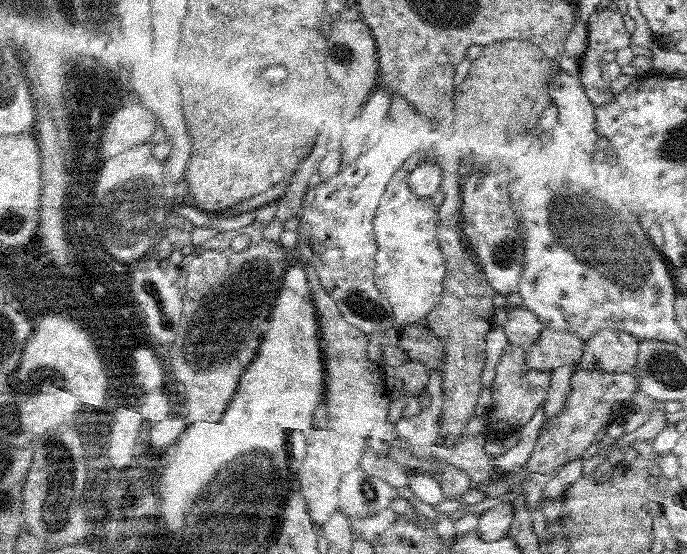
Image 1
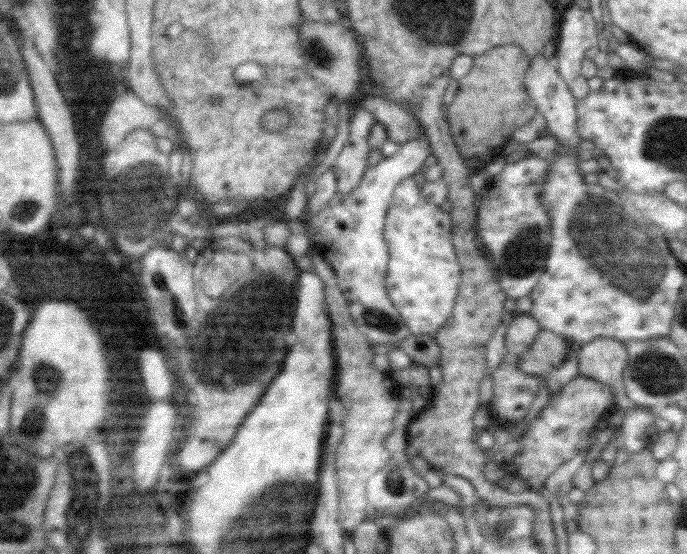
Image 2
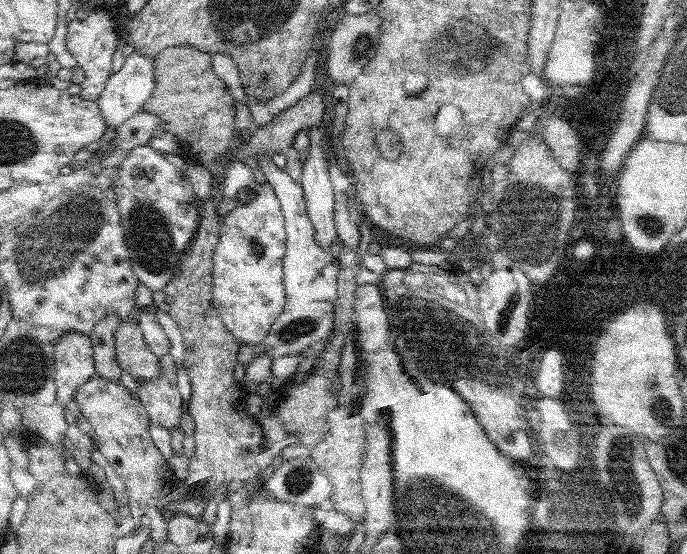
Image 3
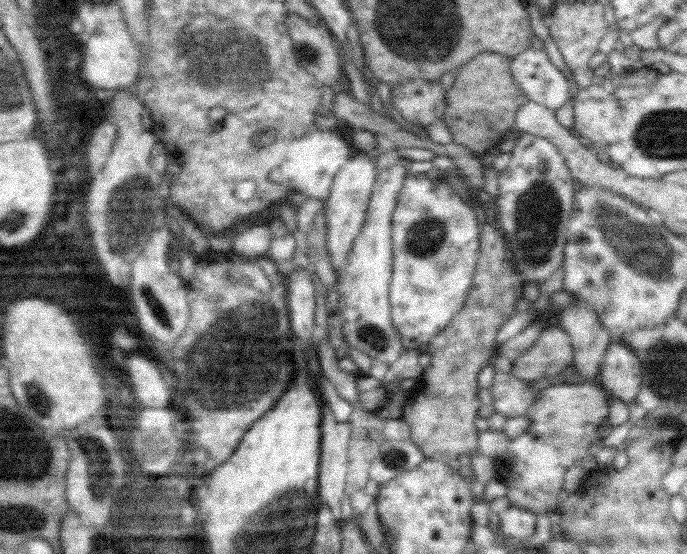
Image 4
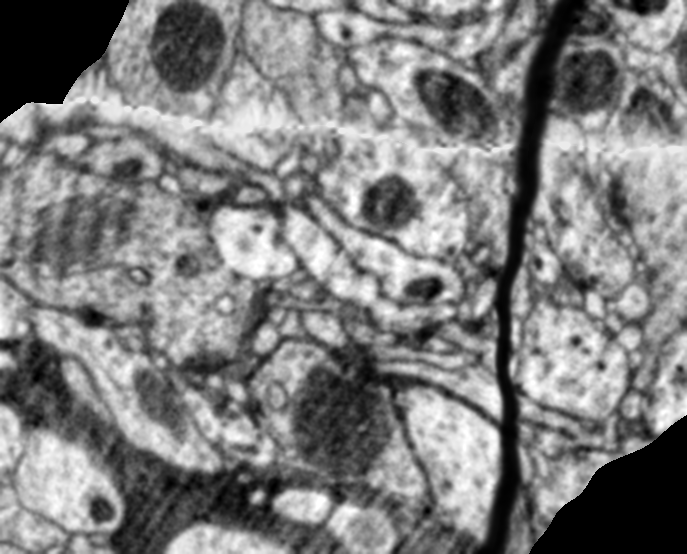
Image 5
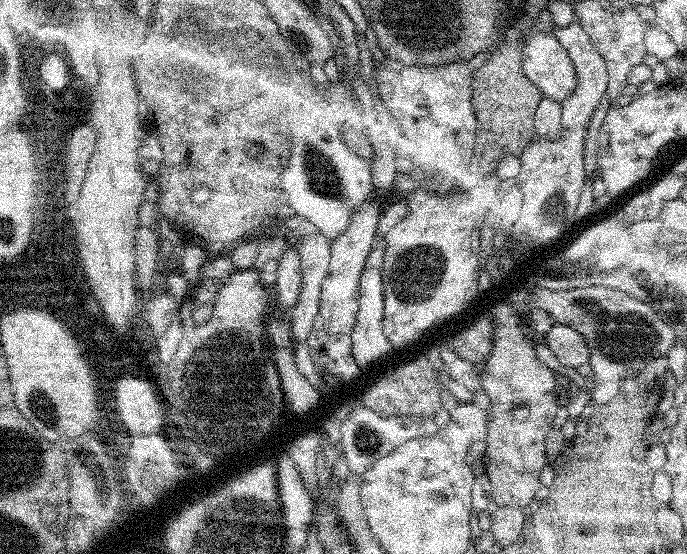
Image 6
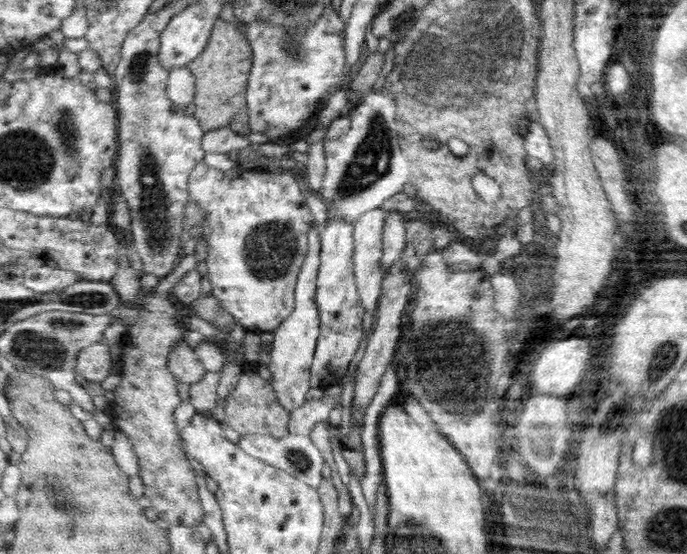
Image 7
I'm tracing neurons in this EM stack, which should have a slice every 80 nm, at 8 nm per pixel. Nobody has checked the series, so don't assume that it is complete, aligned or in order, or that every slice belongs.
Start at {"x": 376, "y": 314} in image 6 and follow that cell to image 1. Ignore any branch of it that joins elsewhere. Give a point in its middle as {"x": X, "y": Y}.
{"x": 334, "y": 236}

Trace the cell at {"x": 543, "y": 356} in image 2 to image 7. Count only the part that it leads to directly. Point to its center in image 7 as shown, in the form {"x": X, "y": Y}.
{"x": 187, "y": 365}

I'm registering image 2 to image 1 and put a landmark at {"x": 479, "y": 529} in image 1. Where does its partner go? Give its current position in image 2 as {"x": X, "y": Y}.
{"x": 502, "y": 521}

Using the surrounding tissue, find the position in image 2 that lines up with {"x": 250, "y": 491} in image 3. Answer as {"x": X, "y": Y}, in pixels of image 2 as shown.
{"x": 440, "y": 485}

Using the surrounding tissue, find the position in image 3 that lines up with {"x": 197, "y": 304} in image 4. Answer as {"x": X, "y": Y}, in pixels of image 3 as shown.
{"x": 471, "y": 306}

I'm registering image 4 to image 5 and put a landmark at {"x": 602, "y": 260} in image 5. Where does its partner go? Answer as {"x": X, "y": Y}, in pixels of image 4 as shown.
{"x": 533, "y": 483}

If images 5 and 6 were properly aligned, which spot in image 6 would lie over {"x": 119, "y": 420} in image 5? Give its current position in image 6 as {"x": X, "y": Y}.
{"x": 84, "y": 196}

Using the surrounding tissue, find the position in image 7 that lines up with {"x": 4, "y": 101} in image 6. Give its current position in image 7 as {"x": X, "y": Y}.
{"x": 669, "y": 109}

